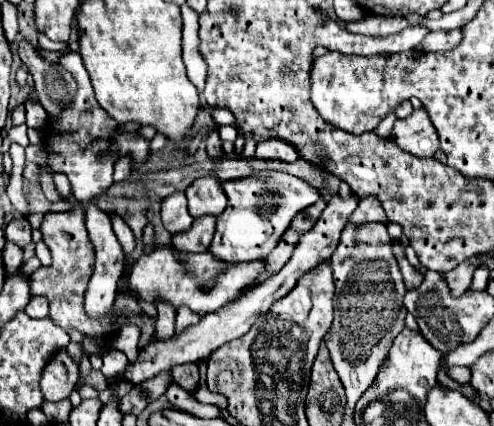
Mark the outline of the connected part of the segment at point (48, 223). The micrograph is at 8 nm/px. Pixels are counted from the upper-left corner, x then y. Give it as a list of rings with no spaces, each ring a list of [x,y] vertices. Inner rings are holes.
[[[79,204],[67,212],[49,212],[41,224],[41,232],[43,232],[43,242],[49,246],[49,250],[53,254],[53,264],[49,268],[41,266],[39,270],[33,272],[31,294],[49,298],[49,304],[51,304],[49,318],[57,326],[61,326],[65,330],[77,328],[85,336],[95,336],[95,338],[105,340],[105,338],[115,336],[121,326],[135,324],[141,330],[139,348],[145,348],[147,344],[151,344],[151,340],[155,340],[155,320],[149,318],[147,314],[127,314],[125,316],[123,312],[109,308],[105,312],[103,320],[93,320],[87,316],[83,298],[85,298],[87,284],[95,270],[95,250],[93,250],[93,244],[89,240],[87,228],[85,228],[85,210]],[[115,316],[117,316],[117,320],[115,320]]]

